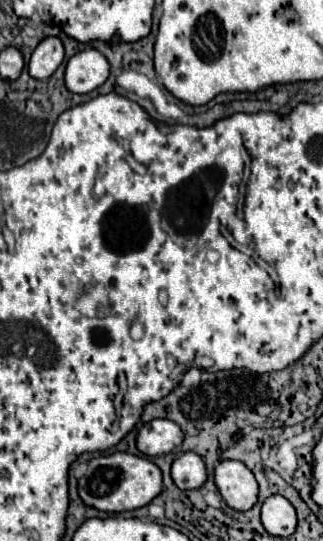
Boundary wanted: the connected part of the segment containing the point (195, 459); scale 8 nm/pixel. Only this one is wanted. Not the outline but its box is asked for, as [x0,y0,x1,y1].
[171,452,207,490]

